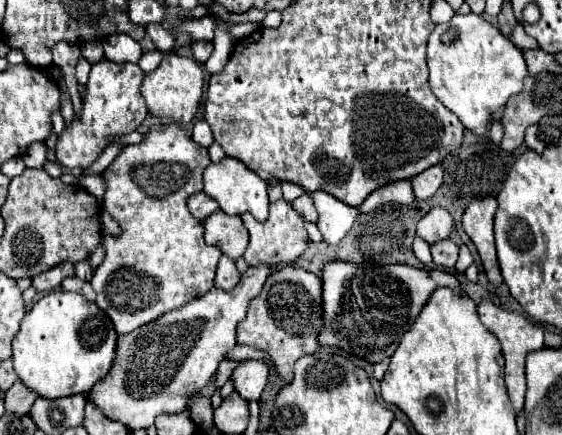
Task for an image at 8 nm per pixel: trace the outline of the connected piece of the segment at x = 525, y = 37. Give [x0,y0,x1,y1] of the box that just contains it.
[509,24,539,50]

